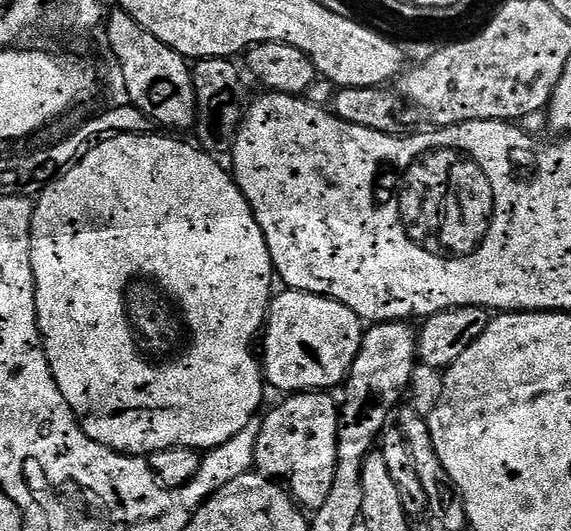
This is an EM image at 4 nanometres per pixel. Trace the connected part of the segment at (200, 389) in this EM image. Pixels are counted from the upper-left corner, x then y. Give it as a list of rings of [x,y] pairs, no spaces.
[[[153,131],[138,135],[118,135],[106,143],[98,143],[98,147],[94,147],[94,151],[90,151],[90,155],[86,155],[86,159],[82,159],[74,167],[70,167],[70,171],[66,171],[66,175],[62,175],[62,179],[50,183],[50,187],[46,187],[43,193],[35,198],[32,210],[32,270],[36,280],[36,322],[40,325],[44,354],[48,356],[52,374],[62,395],[66,395],[66,403],[70,403],[74,415],[80,420],[80,429],[86,431],[86,435],[90,435],[90,439],[111,449],[116,449],[119,453],[129,455],[151,455],[170,447],[186,447],[197,451],[207,451],[218,447],[222,443],[226,443],[226,439],[234,439],[234,435],[238,435],[238,431],[242,431],[242,427],[246,427],[246,423],[250,423],[261,412],[260,404],[264,401],[264,389],[266,390],[261,358],[257,354],[256,357],[252,354],[252,340],[255,337],[257,340],[261,336],[268,316],[268,306],[274,296],[274,288],[272,289],[274,270],[270,251],[266,247],[266,239],[262,235],[262,227],[258,227],[247,199],[242,195],[231,172],[225,166],[223,169],[216,162],[219,160],[213,154],[204,152],[195,144],[187,145],[186,142],[175,141],[172,137],[175,136],[161,135],[159,132]]]

